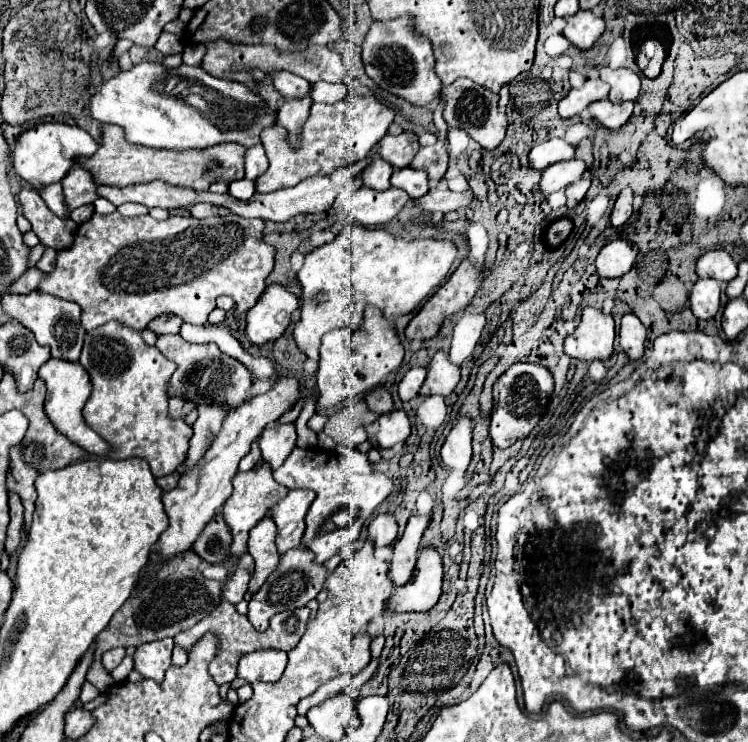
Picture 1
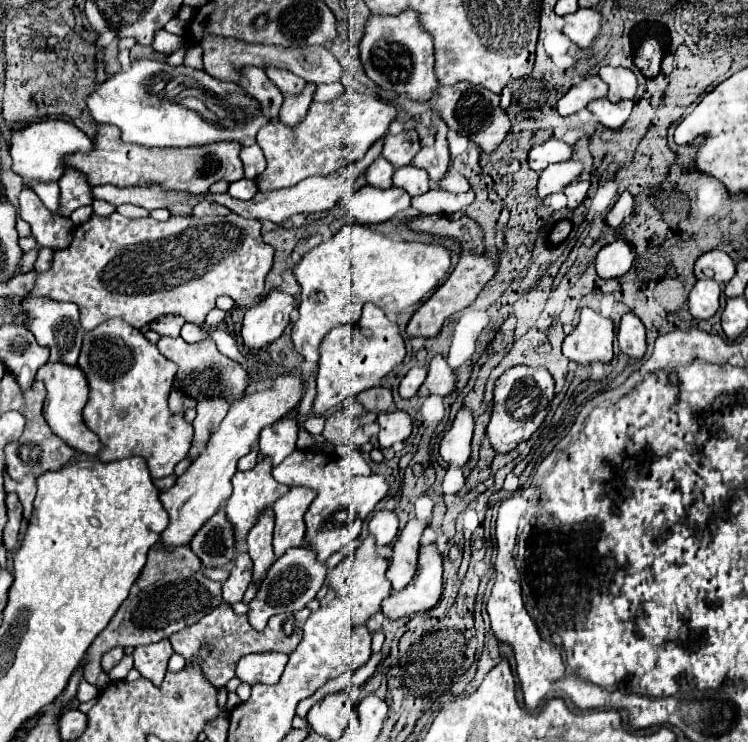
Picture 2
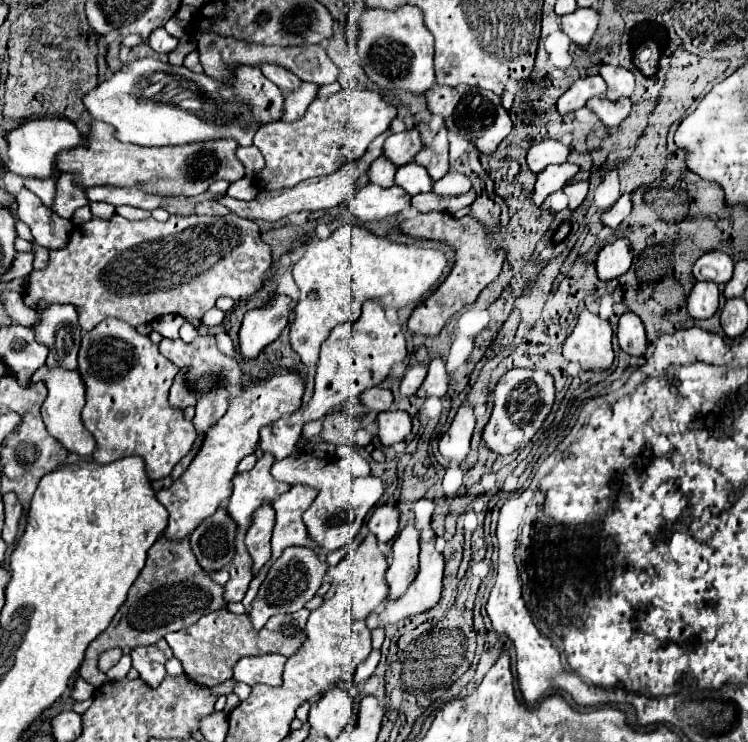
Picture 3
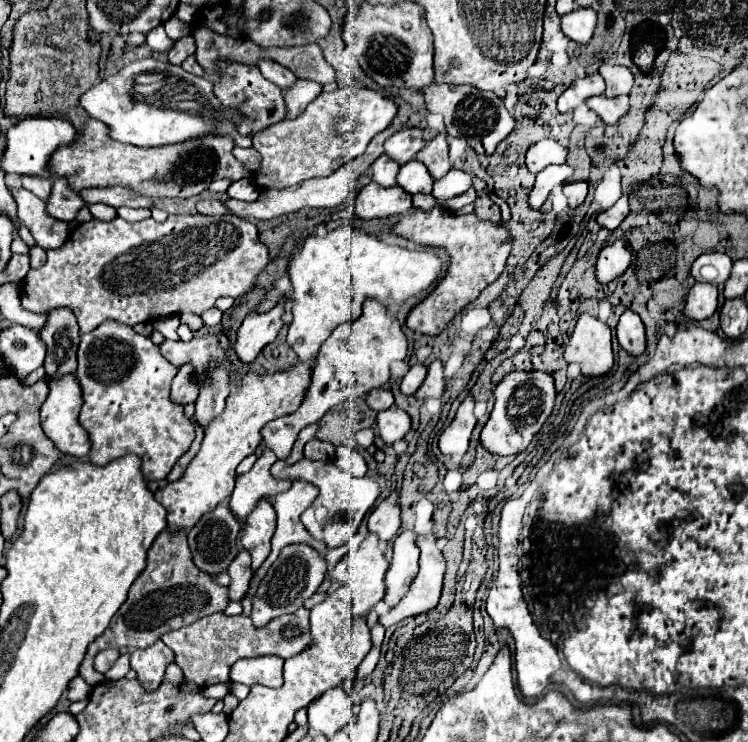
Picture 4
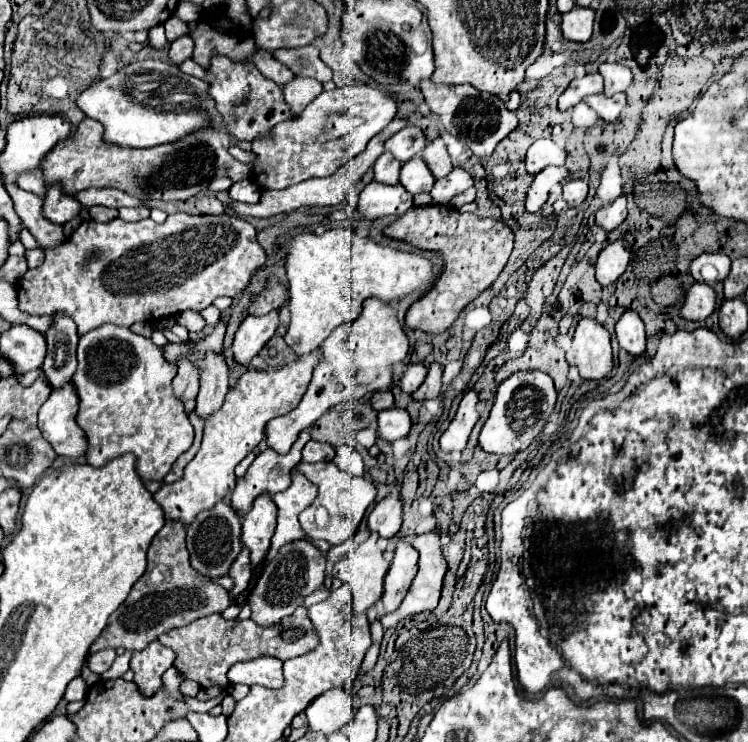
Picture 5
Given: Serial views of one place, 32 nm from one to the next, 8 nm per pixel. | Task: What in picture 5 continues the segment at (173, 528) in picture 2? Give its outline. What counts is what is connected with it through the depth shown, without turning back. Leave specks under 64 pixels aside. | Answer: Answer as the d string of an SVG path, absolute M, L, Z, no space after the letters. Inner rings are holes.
M322 348L274 370L248 370L240 376L234 388L228 390L222 408L208 416L202 446L192 462L184 468L184 476L174 484L164 484L154 494L156 504L162 508L168 520L190 524L198 512L212 508L218 500L226 498L228 492L234 490L236 464L264 440L264 428L268 420L288 414L298 406L312 378L312 370L320 360Z

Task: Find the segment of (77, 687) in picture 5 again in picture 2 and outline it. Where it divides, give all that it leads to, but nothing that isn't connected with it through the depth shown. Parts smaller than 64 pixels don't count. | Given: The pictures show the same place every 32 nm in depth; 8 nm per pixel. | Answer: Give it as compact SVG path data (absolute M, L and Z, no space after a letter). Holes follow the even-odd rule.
M80 680L78 692L76 692L78 702L88 702L88 700L92 700L92 698L96 698L96 696L98 696L98 688L92 686L92 684L88 684L86 680Z

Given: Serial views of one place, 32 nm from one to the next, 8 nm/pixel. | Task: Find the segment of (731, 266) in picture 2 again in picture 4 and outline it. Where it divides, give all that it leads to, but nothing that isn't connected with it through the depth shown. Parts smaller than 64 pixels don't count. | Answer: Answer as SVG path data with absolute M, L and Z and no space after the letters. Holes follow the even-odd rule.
M708 252L694 260L692 264L692 276L696 282L708 282L708 284L720 284L730 278L732 260L726 254L720 252Z

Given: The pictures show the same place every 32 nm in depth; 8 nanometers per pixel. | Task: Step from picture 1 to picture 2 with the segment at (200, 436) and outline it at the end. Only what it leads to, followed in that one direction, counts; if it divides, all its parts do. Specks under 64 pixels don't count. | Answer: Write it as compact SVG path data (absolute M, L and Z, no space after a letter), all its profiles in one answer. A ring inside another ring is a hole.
M218 396L218 398L206 398L206 400L200 400L198 406L196 406L196 418L192 422L194 426L194 442L192 442L192 448L190 448L190 458L196 460L198 454L204 450L208 438L210 438L210 432L222 422L222 418L226 416L228 412L228 400L224 396Z

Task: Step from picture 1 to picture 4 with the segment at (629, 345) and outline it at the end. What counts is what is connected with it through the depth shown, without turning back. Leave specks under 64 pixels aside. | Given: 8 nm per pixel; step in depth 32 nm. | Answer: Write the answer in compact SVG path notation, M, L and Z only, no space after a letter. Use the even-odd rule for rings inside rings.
M626 310L620 316L616 326L616 338L618 338L618 344L632 356L640 356L646 350L644 324L636 312Z

